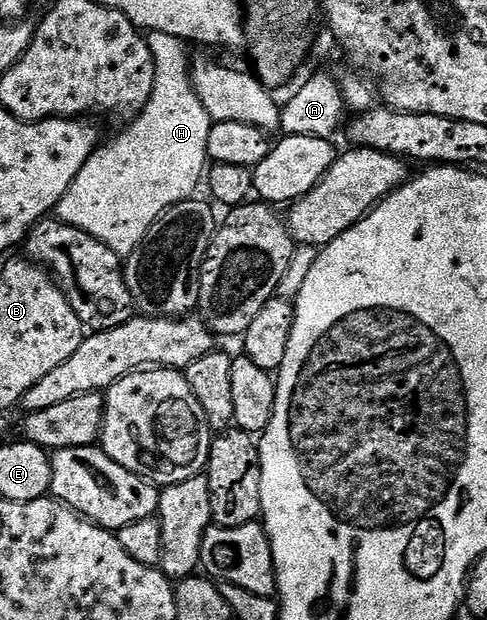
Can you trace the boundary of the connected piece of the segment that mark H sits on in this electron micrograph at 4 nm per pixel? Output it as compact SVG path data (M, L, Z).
M150 33L146 42L154 56L154 90L148 103L111 145L103 144L94 150L88 163L80 167L80 175L76 175L72 187L68 187L56 210L57 220L92 235L92 239L100 239L100 243L123 259L136 251L144 235L148 235L152 223L156 223L168 207L191 200L197 194L194 192L201 181L203 184L208 169L206 148L212 122L190 81L192 57L186 54L187 42L176 35L163 33Z

